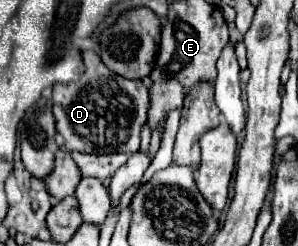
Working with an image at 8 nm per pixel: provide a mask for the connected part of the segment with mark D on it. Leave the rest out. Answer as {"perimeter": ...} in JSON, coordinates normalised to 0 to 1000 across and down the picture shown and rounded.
{"perimeter":[[[289,199],[275,207],[282,248],[282,305],[262,329],[221,337],[221,346],[181,346],[174,354],[174,451],[188,476],[188,533],[215,557],[215,606],[228,622],[268,614],[268,622],[450,622],[470,598],[470,524],[490,500],[497,459],[497,362],[477,346],[470,321],[423,321],[403,313],[362,272],[349,272],[342,240]]]}

